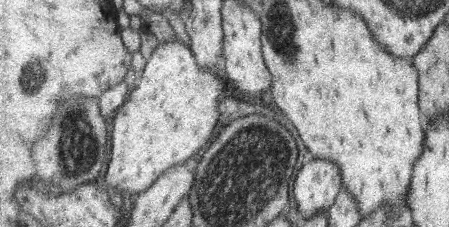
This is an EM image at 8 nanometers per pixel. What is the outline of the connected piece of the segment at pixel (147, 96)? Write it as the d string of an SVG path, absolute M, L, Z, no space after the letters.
M161 41L147 60L136 88L116 110L110 131L112 152L102 184L122 195L138 195L153 187L166 171L193 159L214 139L222 91L222 77L199 64L191 45Z

